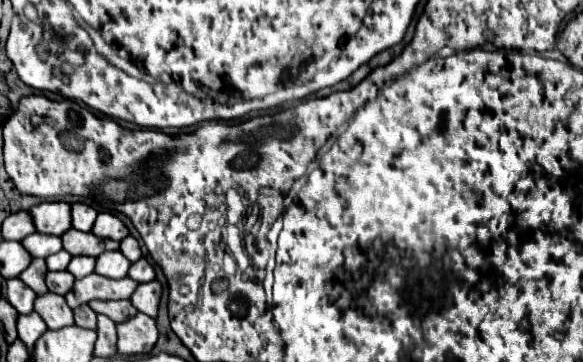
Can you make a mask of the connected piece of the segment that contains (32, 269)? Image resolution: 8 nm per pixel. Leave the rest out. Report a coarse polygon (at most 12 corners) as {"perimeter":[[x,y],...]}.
{"perimeter":[[34,258],[18,276],[38,296],[46,294],[44,260]]}

